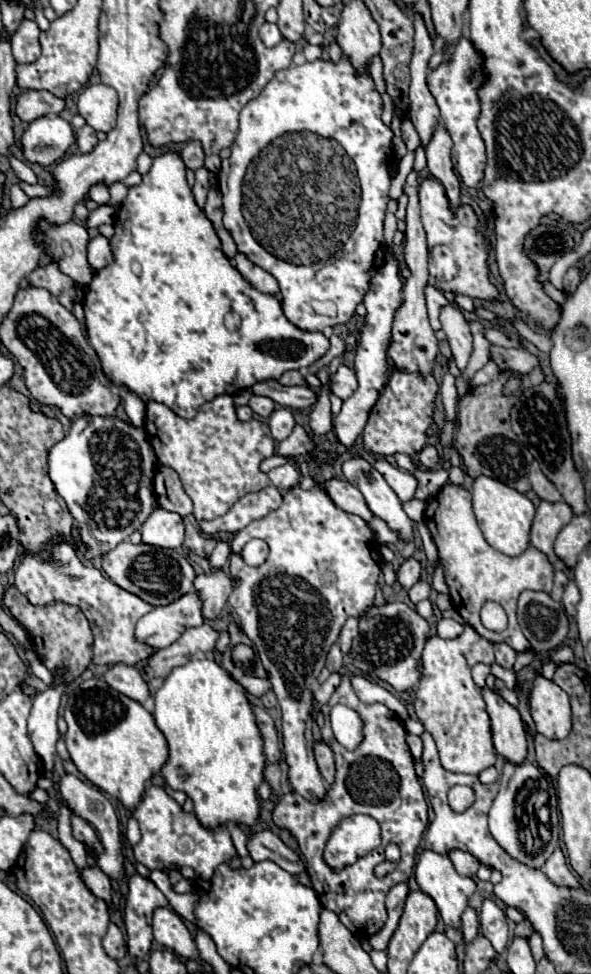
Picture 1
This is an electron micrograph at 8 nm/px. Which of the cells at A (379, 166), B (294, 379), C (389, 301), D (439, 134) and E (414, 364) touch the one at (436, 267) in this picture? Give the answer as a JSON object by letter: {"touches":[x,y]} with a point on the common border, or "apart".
{"A":"apart","B":"apart","C":"apart","D":{"touches":[445,191]},"E":{"touches":[424,230]}}

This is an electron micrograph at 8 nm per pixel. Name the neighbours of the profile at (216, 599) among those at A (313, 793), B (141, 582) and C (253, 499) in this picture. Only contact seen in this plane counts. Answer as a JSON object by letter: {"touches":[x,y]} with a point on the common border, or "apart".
{"A":{"touches":[234,588]},"B":{"touches":[193,581]},"C":"apart"}

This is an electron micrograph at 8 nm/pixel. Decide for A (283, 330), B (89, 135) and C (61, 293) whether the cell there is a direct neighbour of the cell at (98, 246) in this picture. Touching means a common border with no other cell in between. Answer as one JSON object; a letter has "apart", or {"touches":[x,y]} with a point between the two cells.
{"A":{"touches":[112,255]},"B":"apart","C":"apart"}

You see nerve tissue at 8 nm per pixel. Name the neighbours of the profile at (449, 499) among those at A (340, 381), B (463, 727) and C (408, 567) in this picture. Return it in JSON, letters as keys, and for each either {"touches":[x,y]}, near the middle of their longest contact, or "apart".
{"A":"apart","B":{"touches":[480,635]},"C":"apart"}

